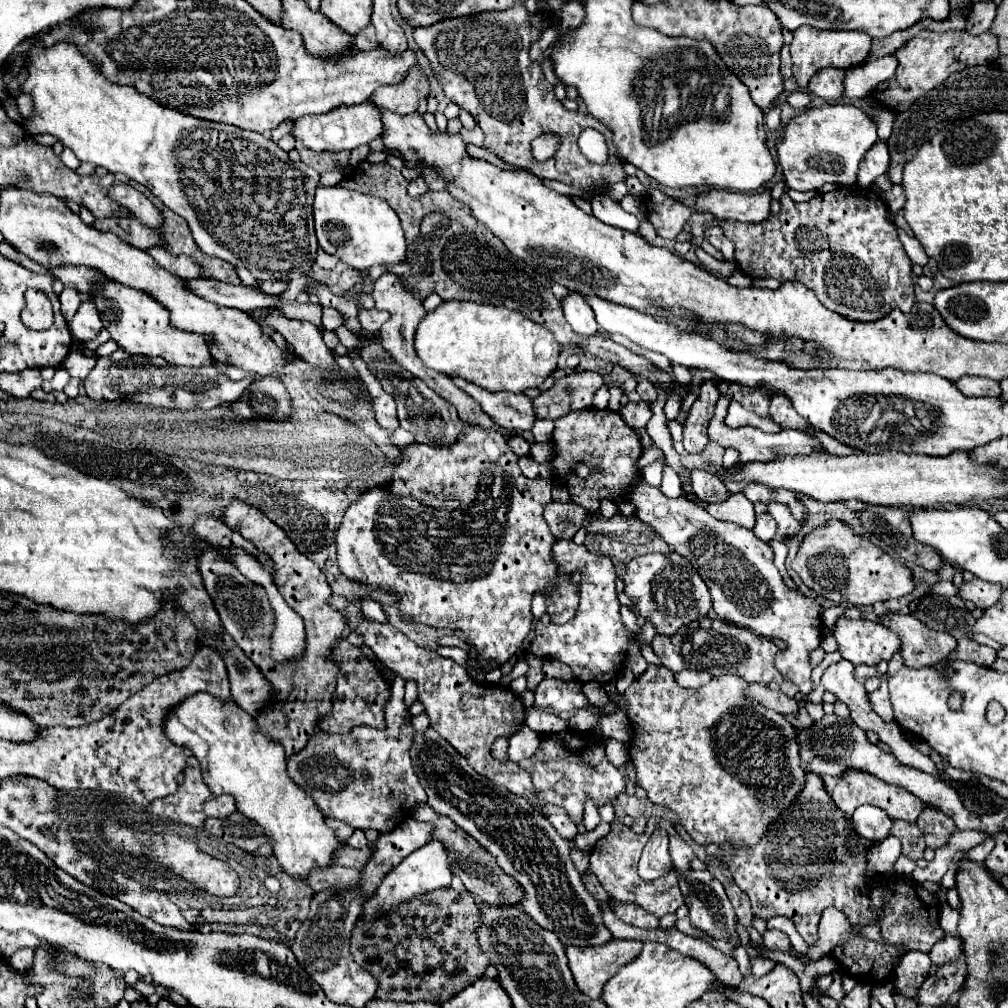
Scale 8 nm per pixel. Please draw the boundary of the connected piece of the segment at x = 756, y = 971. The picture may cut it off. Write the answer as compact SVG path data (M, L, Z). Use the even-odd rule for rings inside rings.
M754 958L754 960L750 962L750 972L755 976L760 977L765 975L766 972L770 972L775 965L776 963L769 958Z

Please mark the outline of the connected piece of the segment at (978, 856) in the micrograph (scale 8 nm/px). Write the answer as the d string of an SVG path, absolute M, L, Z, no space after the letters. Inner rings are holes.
M988 838L982 844L966 852L964 858L976 863L982 863L986 856L993 850L994 846L994 840L992 840L992 838Z

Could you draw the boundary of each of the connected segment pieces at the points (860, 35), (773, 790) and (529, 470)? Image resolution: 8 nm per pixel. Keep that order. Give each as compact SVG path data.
M810 26L798 28L794 32L794 40L790 44L792 50L792 76L800 90L806 90L808 80L814 72L822 68L852 68L860 66L868 60L872 48L872 38L864 36L864 32L836 32L836 30L816 30Z
M648 666L624 692L630 726L634 726L630 760L636 766L636 782L648 792L652 804L676 812L682 828L698 844L758 844L768 826L804 788L796 728L782 714L746 700L746 688L748 682L740 676L718 676L696 690L682 688L668 668Z
M530 456L520 458L520 468L522 468L522 474L524 474L526 478L538 478L538 476L540 476L538 462L534 462Z

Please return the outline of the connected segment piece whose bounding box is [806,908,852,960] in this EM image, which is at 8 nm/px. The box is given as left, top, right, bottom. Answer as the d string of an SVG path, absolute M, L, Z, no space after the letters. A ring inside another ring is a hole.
M826 908L822 914L822 920L820 920L820 938L814 946L810 946L810 950L806 952L806 958L820 960L822 956L826 956L832 950L836 940L842 942L850 934L852 934L852 928L850 928L848 920L844 918L844 914L836 908Z

